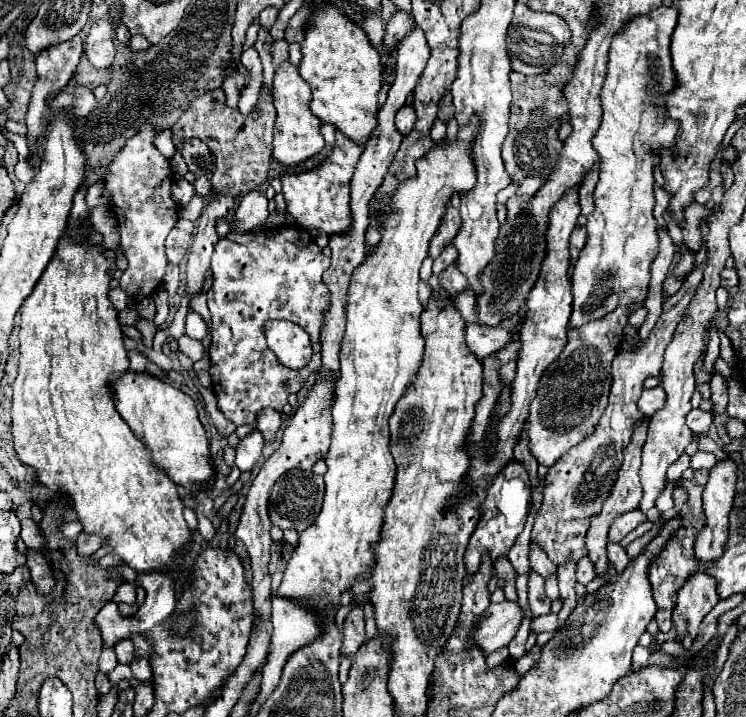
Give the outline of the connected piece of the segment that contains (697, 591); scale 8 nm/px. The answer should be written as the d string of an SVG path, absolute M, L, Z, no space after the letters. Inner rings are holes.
M702 573L690 577L678 591L678 603L674 607L672 621L676 629L676 641L684 649L692 647L702 619L714 609L718 601L720 597L716 593L716 581Z

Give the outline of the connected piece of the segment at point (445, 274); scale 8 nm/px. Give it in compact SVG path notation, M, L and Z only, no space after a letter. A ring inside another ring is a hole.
M450 265L448 269L444 269L438 279L440 279L442 289L450 297L456 297L458 293L462 293L462 291L468 289L468 281L464 279L464 275L460 275L460 271L456 271L456 265Z

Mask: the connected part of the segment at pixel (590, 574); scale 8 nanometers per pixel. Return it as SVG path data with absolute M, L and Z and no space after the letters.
M588 557L580 559L580 561L578 561L578 567L576 567L576 579L578 579L578 583L588 585L594 577L596 577L596 571L594 571L594 567L592 567L592 561L590 561Z

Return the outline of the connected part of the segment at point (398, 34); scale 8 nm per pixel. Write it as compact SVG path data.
M398 11L392 21L386 25L386 37L384 37L384 47L390 51L394 49L394 45L412 29L414 21L408 19L408 15L404 11Z

